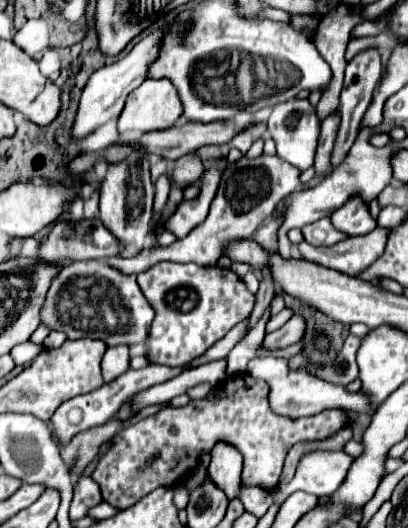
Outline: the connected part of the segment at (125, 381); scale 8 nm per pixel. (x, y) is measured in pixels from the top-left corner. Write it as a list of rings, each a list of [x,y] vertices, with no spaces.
[[[149,364],[147,368],[143,370],[129,370],[127,376],[119,376],[119,380],[113,380],[113,382],[107,382],[103,384],[101,388],[97,388],[95,392],[89,392],[89,394],[81,394],[81,396],[75,396],[67,402],[63,402],[57,412],[53,414],[51,418],[51,424],[53,424],[53,434],[57,438],[57,446],[63,448],[71,442],[71,438],[83,430],[89,430],[89,428],[95,428],[95,426],[101,426],[105,424],[111,416],[115,416],[121,408],[121,404],[125,404],[135,392],[151,386],[151,384],[159,384],[163,380],[169,380],[171,376],[175,376],[175,368],[167,368],[167,366],[159,366],[159,364]]]

